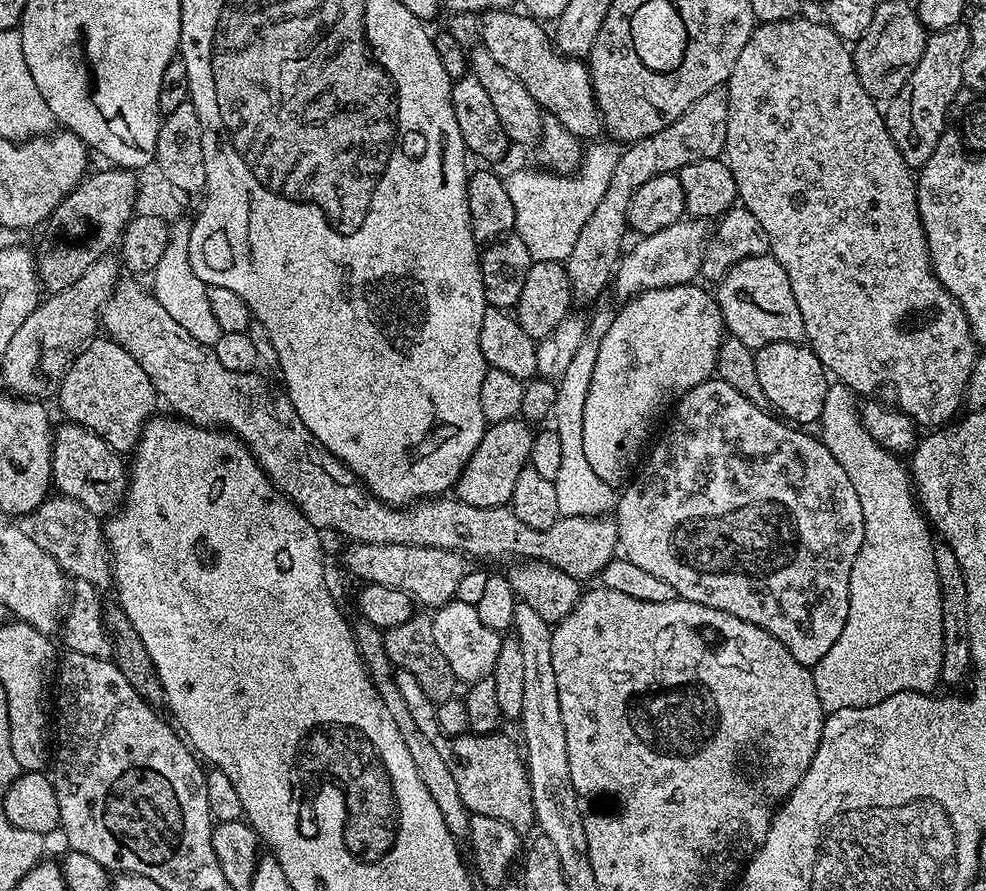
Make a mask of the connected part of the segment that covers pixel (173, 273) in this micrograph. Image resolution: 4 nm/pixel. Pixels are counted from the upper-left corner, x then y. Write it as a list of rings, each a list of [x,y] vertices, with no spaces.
[[[187,219],[171,221],[166,250],[162,250],[162,258],[159,259],[158,266],[150,273],[150,280],[152,280],[150,291],[158,298],[158,302],[162,302],[162,306],[170,314],[170,318],[178,322],[178,326],[186,326],[186,330],[190,330],[190,334],[194,334],[198,342],[214,346],[218,342],[221,331],[213,311],[210,310],[209,285],[204,284],[202,278],[198,278],[198,274],[194,274],[190,266],[188,247],[191,229],[191,223]]]

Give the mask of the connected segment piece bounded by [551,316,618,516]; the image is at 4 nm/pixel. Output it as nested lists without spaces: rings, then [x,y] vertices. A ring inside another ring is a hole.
[[[600,316],[600,320],[592,324],[592,332],[584,332],[566,374],[562,374],[556,384],[556,401],[551,415],[556,419],[554,427],[558,438],[562,438],[562,463],[558,466],[558,478],[554,482],[561,516],[603,516],[613,511],[618,499],[613,485],[602,482],[602,478],[594,474],[590,461],[586,459],[586,450],[582,450],[582,410],[586,406],[586,394],[590,394],[594,366],[598,363],[598,346],[602,346],[602,338],[606,338],[606,330],[610,330],[615,317]]]

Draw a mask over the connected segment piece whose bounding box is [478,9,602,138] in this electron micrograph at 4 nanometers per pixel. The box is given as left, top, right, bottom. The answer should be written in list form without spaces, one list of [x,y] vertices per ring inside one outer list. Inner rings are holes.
[[[490,9],[481,11],[478,19],[480,21],[479,43],[486,50],[490,50],[490,55],[504,69],[510,70],[510,74],[514,74],[514,78],[518,78],[518,82],[522,82],[522,86],[526,86],[526,90],[530,90],[530,98],[534,98],[534,102],[539,104],[547,115],[558,119],[567,130],[579,138],[601,135],[600,111],[596,108],[596,99],[592,89],[592,79],[588,73],[588,65],[583,59],[561,56],[556,51],[549,33],[548,36],[544,33],[545,25],[523,11]]]

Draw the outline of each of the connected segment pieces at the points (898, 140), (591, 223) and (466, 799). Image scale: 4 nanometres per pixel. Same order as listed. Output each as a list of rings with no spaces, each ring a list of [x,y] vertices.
[[[961,22],[953,28],[931,33],[918,66],[914,66],[914,74],[906,78],[906,86],[898,90],[894,99],[887,101],[883,109],[886,130],[890,130],[890,138],[894,138],[894,146],[898,146],[898,154],[902,154],[908,168],[919,170],[930,154],[934,154],[938,138],[942,138],[949,127],[948,111],[960,88],[965,87],[962,66],[969,50],[970,30],[967,23]]]
[[[720,85],[698,98],[682,118],[678,118],[666,129],[646,139],[637,140],[623,149],[600,204],[580,230],[572,252],[564,262],[567,277],[571,280],[572,299],[577,305],[593,303],[607,289],[619,265],[622,255],[620,246],[625,234],[628,234],[629,199],[634,190],[650,178],[663,173],[679,172],[682,166],[690,162],[717,159],[725,148],[728,125],[729,92],[725,85]]]
[[[396,672],[396,685],[402,690],[402,698],[406,698],[406,706],[410,706],[410,714],[414,723],[421,728],[422,734],[434,742],[434,750],[446,758],[450,766],[450,774],[454,774],[454,782],[458,784],[458,795],[473,816],[486,814],[486,818],[498,818],[511,824],[517,832],[524,834],[533,827],[536,815],[532,805],[532,787],[528,781],[528,770],[521,749],[505,734],[465,734],[448,736],[438,726],[436,705],[426,698],[422,686],[418,686],[418,678],[409,672]]]

